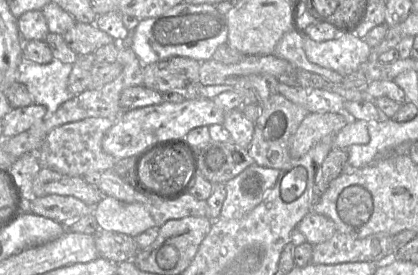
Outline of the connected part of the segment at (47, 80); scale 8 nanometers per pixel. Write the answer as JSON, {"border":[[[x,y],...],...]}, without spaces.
{"border":[[[57,59],[48,64],[23,61],[17,82],[27,87],[33,104],[44,106],[51,114],[72,97],[67,88],[72,65]]]}

